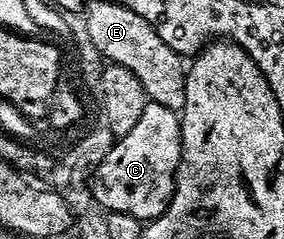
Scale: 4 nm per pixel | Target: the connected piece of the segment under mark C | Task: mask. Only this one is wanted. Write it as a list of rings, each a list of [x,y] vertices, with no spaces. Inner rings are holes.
[[[148,101],[133,131],[114,142],[108,154],[94,170],[93,197],[104,205],[107,213],[133,215],[138,221],[146,223],[154,221],[167,210],[171,194],[175,192],[179,158],[183,156],[180,120],[180,114],[176,110],[161,107],[161,103]]]

